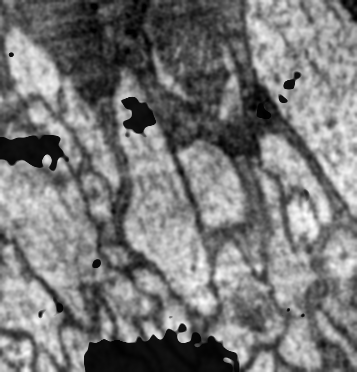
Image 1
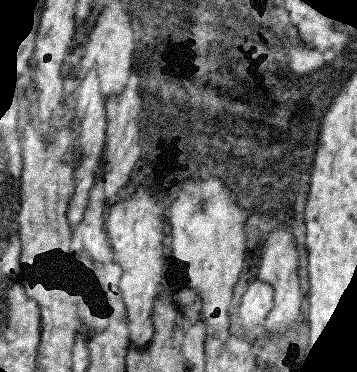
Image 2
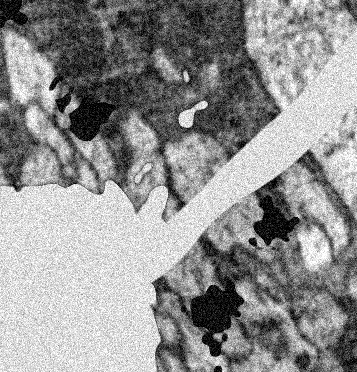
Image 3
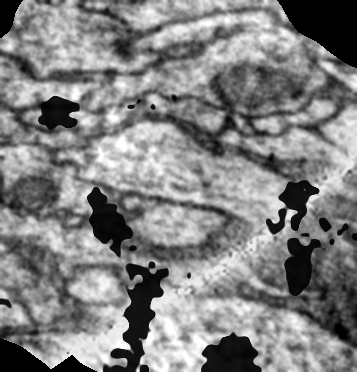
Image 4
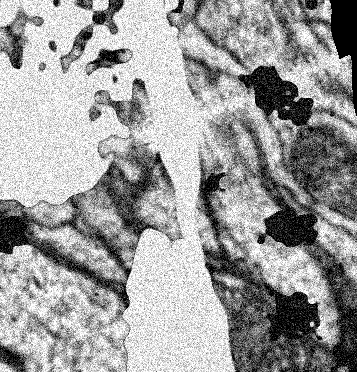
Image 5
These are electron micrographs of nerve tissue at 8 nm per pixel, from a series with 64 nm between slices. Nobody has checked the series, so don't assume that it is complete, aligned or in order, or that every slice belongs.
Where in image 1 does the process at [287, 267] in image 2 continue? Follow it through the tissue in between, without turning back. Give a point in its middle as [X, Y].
[287, 164]

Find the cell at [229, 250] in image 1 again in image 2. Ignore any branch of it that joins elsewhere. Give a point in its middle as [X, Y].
[172, 367]

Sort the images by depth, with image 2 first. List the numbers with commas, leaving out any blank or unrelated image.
2, 3, 1, 4, 5

